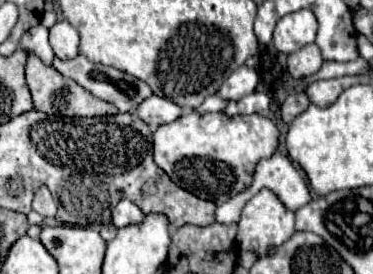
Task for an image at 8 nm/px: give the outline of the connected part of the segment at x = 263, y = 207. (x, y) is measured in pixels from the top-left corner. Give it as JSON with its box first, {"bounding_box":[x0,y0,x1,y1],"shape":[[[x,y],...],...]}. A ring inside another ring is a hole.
{"bounding_box":[236,188,294,258],"shape":[[[262,188],[254,198],[250,198],[242,210],[240,222],[238,222],[238,236],[236,244],[240,250],[256,252],[258,258],[268,256],[270,248],[284,244],[294,234],[294,214],[270,192],[268,188]]]}

